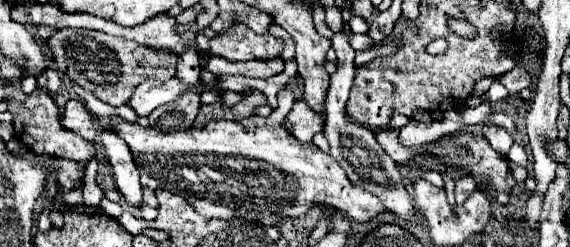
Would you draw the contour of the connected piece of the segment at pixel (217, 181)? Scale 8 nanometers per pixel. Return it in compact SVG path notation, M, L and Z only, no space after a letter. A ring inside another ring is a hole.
M291 87L279 91L279 107L269 117L249 117L241 123L211 121L203 129L187 129L161 133L143 129L123 117L97 117L99 125L119 135L131 149L133 161L139 167L143 201L157 207L157 189L185 197L189 205L207 221L247 219L267 227L277 227L285 219L299 219L311 207L335 207L357 223L369 223L385 211L385 205L369 191L355 187L339 163L319 151L313 143L293 139L283 127L289 115L295 93Z

